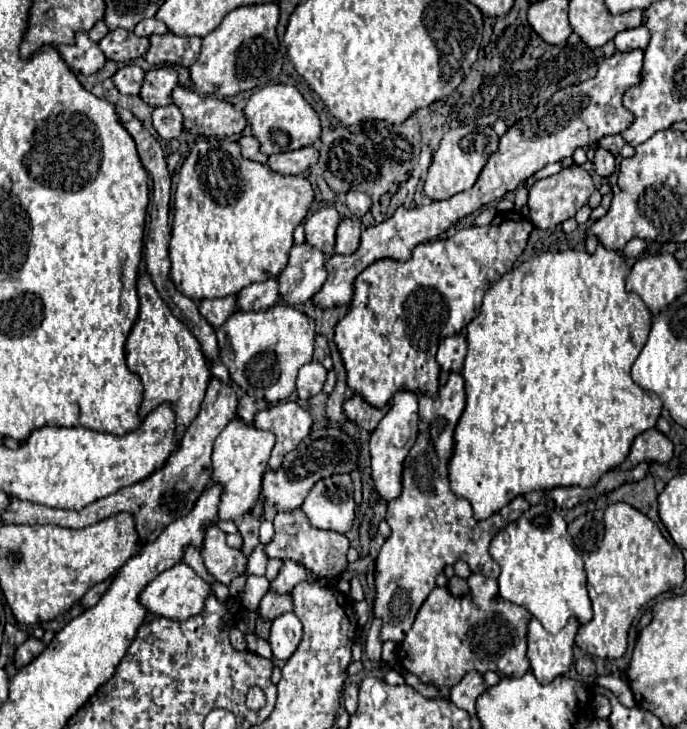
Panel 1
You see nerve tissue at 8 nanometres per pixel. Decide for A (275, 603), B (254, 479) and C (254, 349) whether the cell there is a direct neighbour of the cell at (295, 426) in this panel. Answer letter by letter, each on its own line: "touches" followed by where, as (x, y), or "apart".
A: apart
B: touches (275, 440)
C: touches (278, 401)

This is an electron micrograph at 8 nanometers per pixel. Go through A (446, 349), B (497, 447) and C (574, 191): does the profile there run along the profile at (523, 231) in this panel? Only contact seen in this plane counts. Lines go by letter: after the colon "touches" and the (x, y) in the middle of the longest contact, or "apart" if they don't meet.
A: touches (439, 346)
B: touches (483, 296)
C: touches (529, 221)

